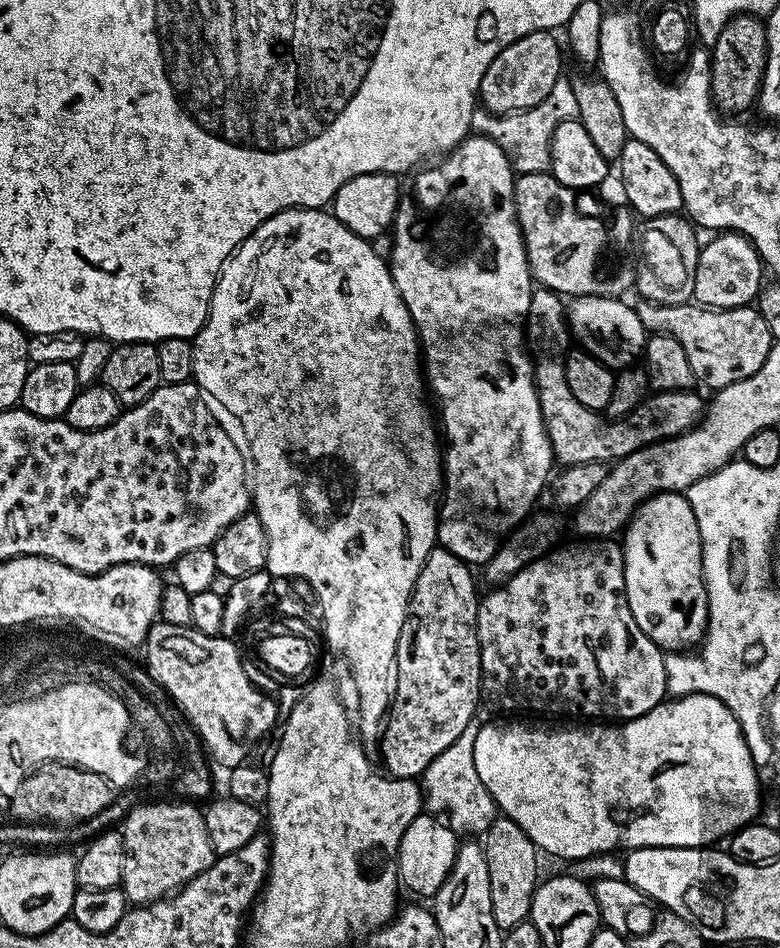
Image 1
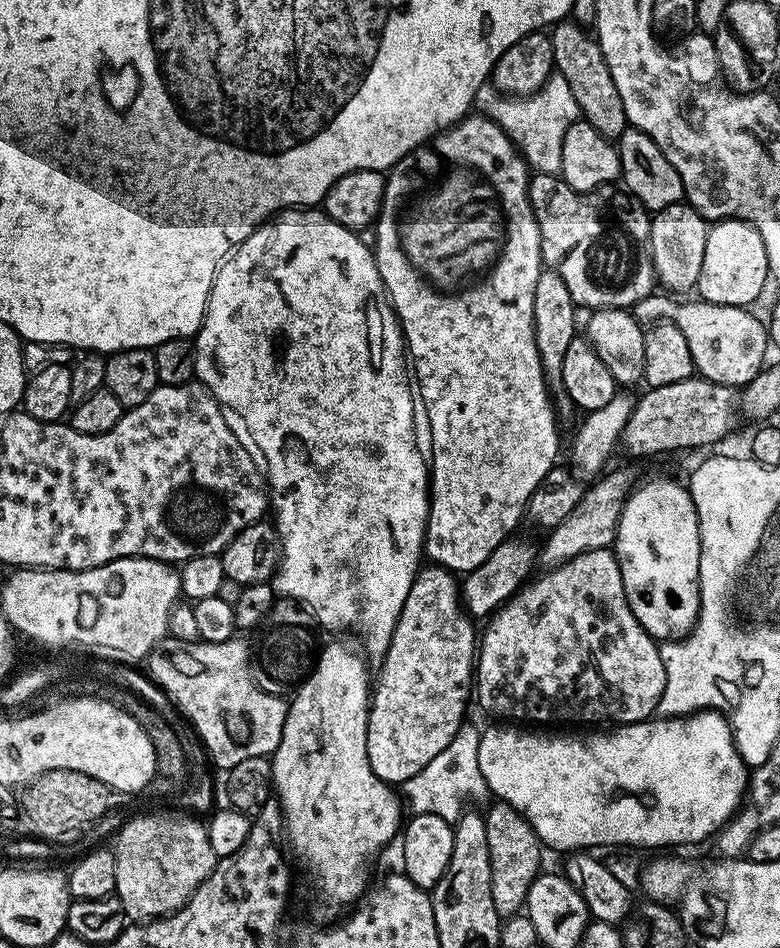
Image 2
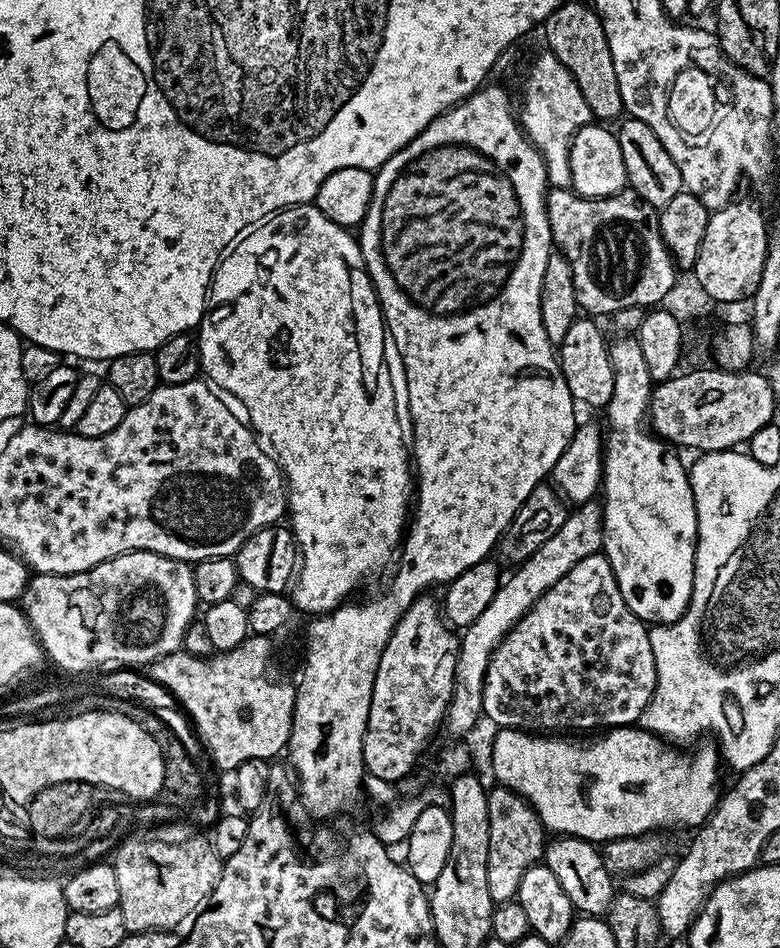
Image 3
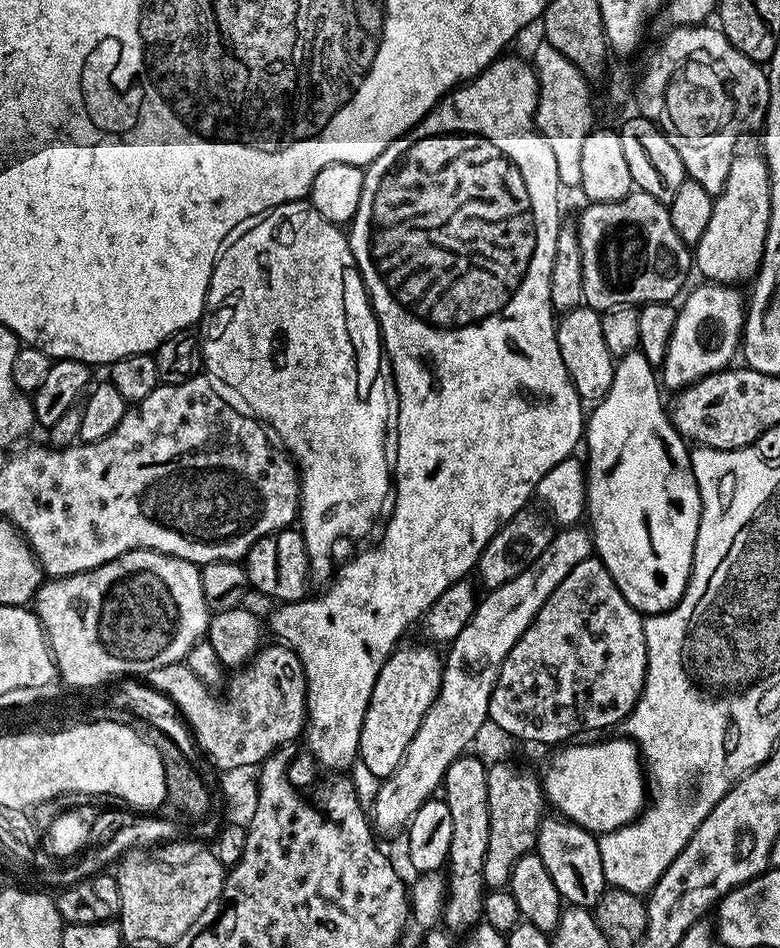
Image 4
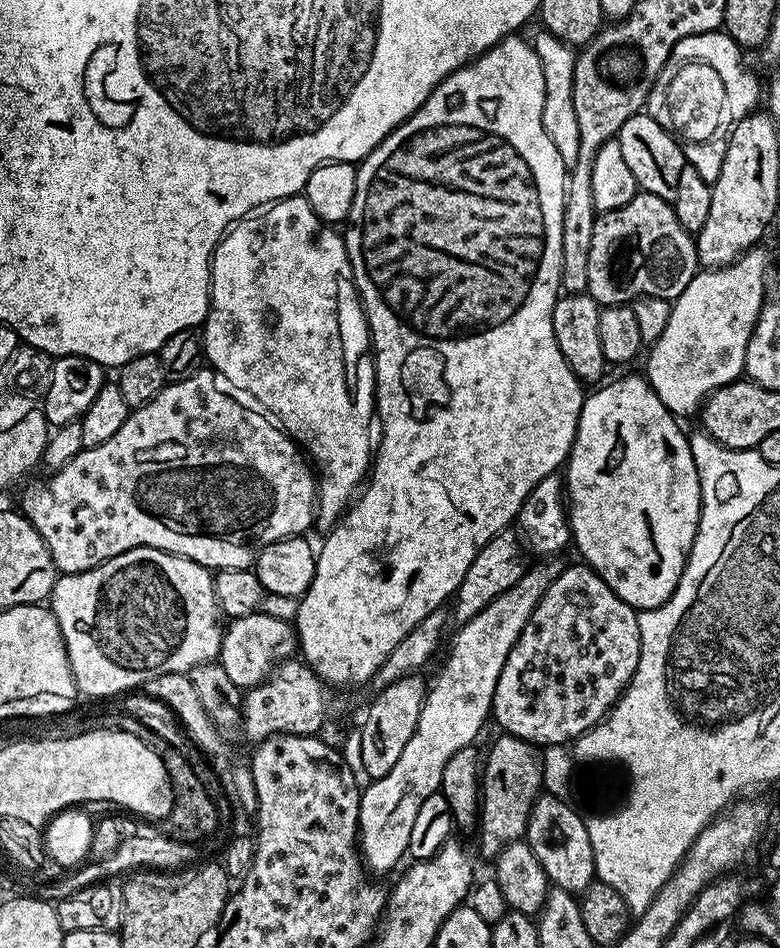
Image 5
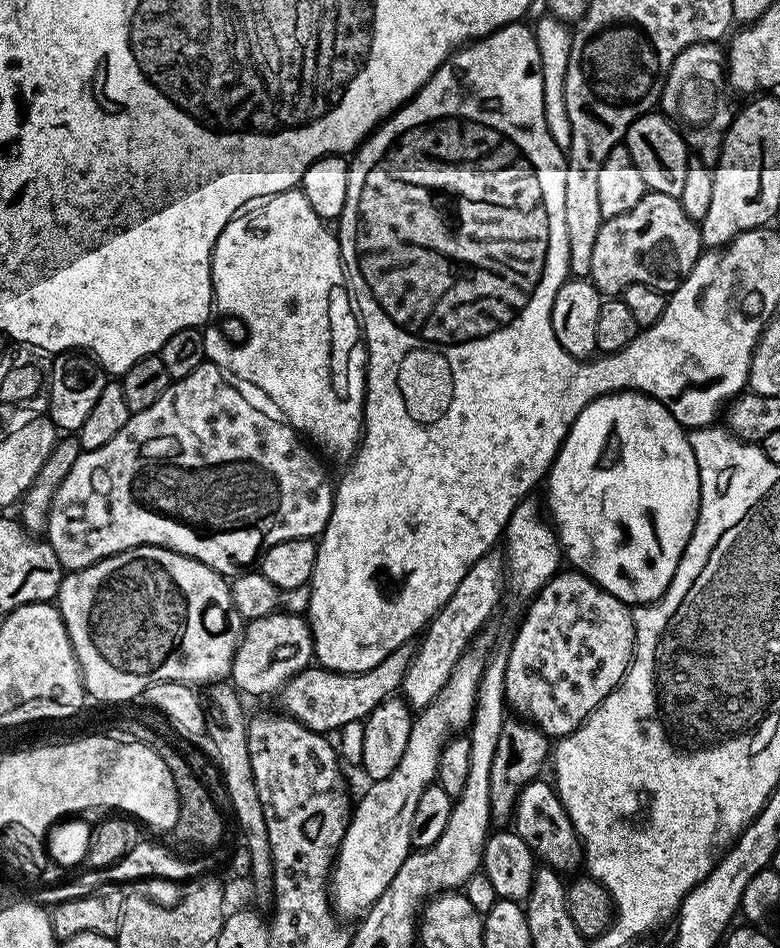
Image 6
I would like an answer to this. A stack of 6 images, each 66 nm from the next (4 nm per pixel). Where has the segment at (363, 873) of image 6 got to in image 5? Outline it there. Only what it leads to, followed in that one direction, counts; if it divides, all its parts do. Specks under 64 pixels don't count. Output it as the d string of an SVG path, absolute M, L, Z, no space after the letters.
M548 558L536 562L540 564L533 568L531 565L510 590L498 594L498 598L474 614L474 618L459 625L452 645L451 640L447 645L444 669L424 693L424 705L418 714L418 726L414 726L414 734L410 734L410 742L406 742L398 762L390 766L390 774L372 780L360 793L358 848L363 863L371 871L373 868L376 872L388 872L400 859L405 859L418 809L430 794L439 792L446 762L450 762L458 750L477 743L475 740L479 738L484 723L492 716L492 699L502 666L506 666L506 658L518 642L530 614L534 614L546 590L560 577L562 564L558 561Z

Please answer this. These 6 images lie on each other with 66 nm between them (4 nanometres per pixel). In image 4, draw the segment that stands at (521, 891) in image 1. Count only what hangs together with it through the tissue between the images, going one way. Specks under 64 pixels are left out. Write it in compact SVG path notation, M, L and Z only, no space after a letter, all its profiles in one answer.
M507 758L488 769L486 798L490 806L490 842L486 842L486 862L482 862L484 886L488 890L507 889L514 862L535 849L540 822L546 815L541 777L511 762Z

